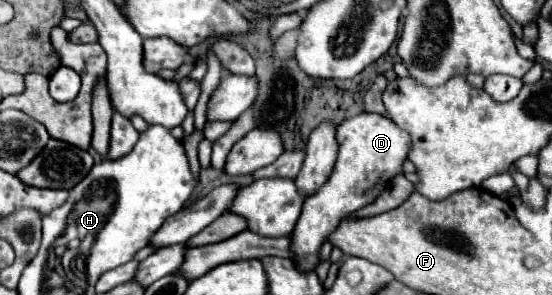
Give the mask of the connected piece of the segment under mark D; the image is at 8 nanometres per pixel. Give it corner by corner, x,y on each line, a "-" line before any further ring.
362,112
352,118
346,118
336,132
340,152
332,174
326,184
312,196
306,198
302,216
292,232
292,250
298,260
296,266
304,268
304,272
314,270
318,264
318,252
324,244
326,236
336,230
342,218
360,210
364,204
370,204
378,198
378,194
388,186
388,182
402,174
402,164
408,158
410,136
408,132
396,128
388,116

